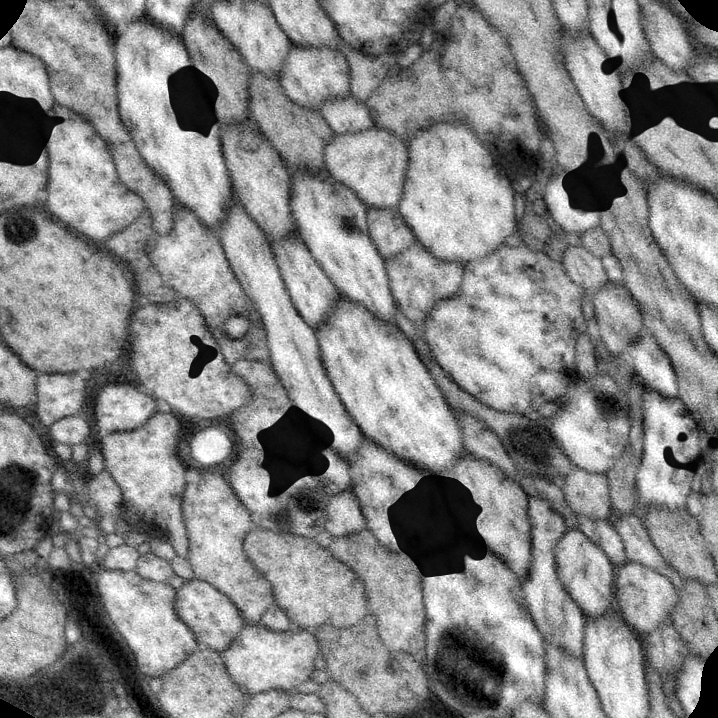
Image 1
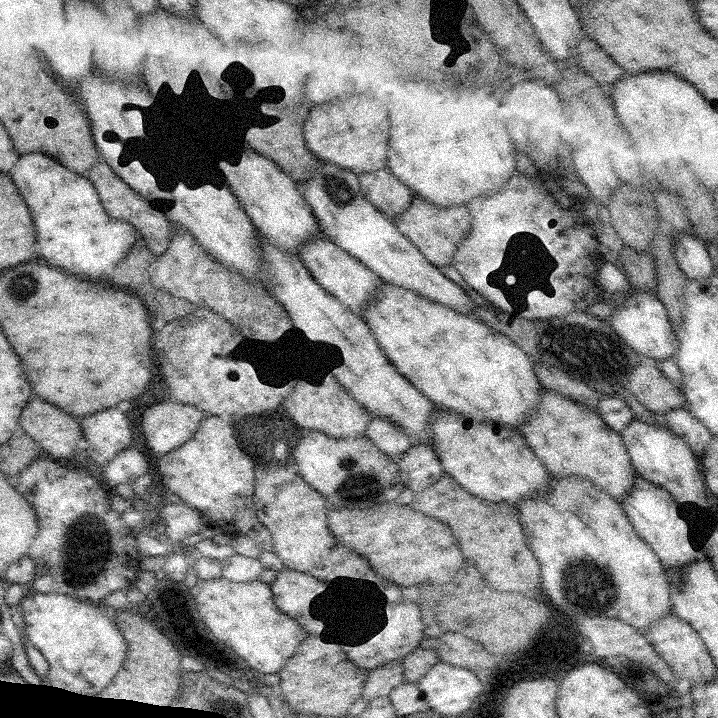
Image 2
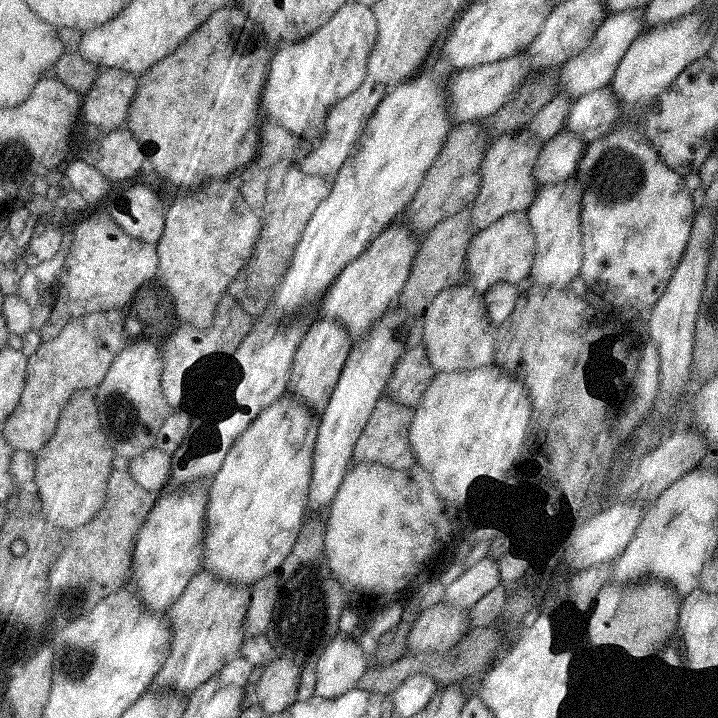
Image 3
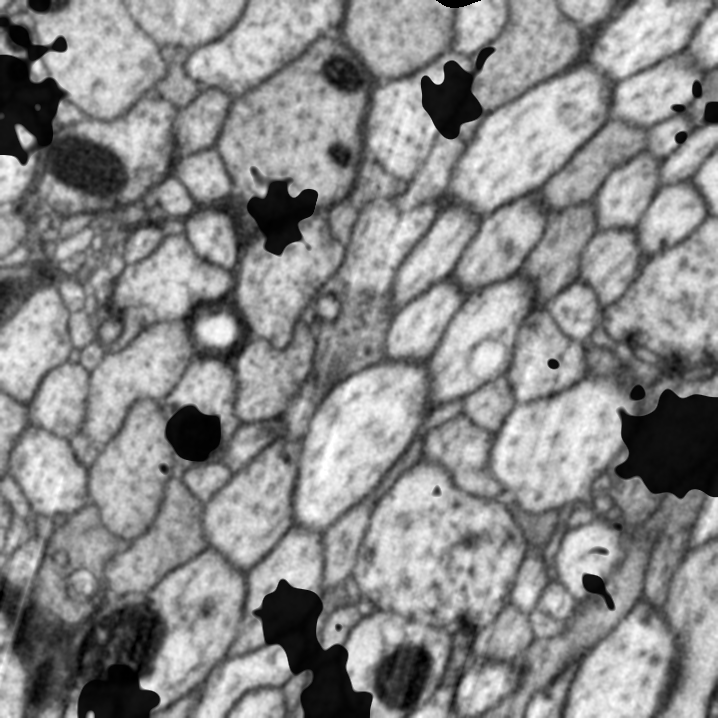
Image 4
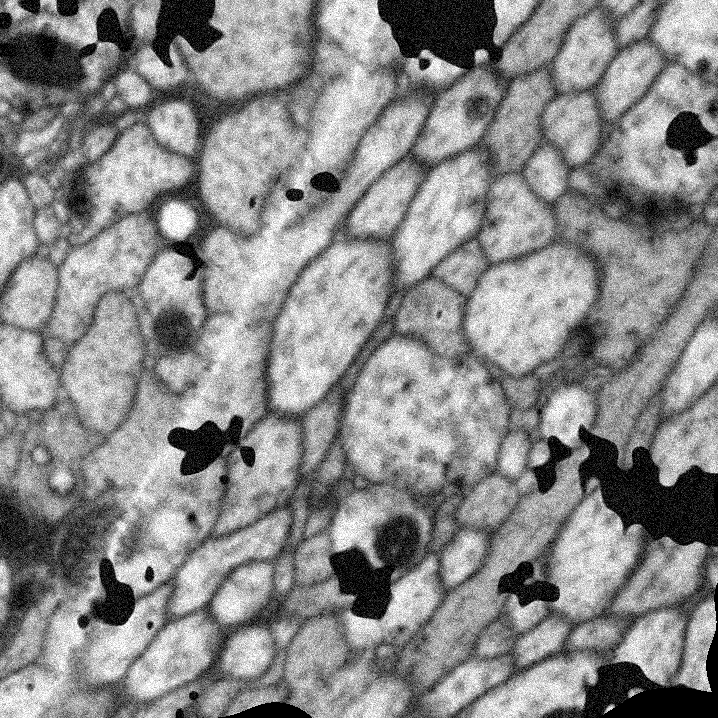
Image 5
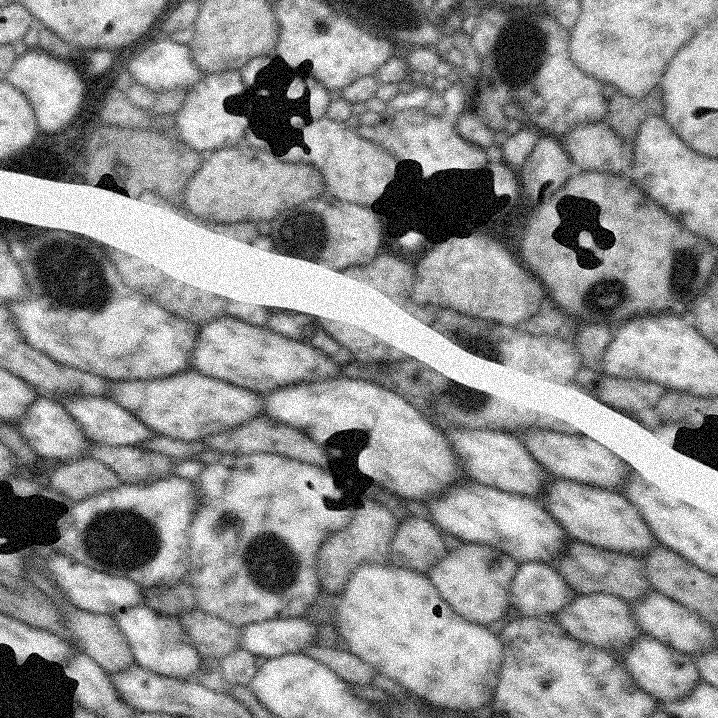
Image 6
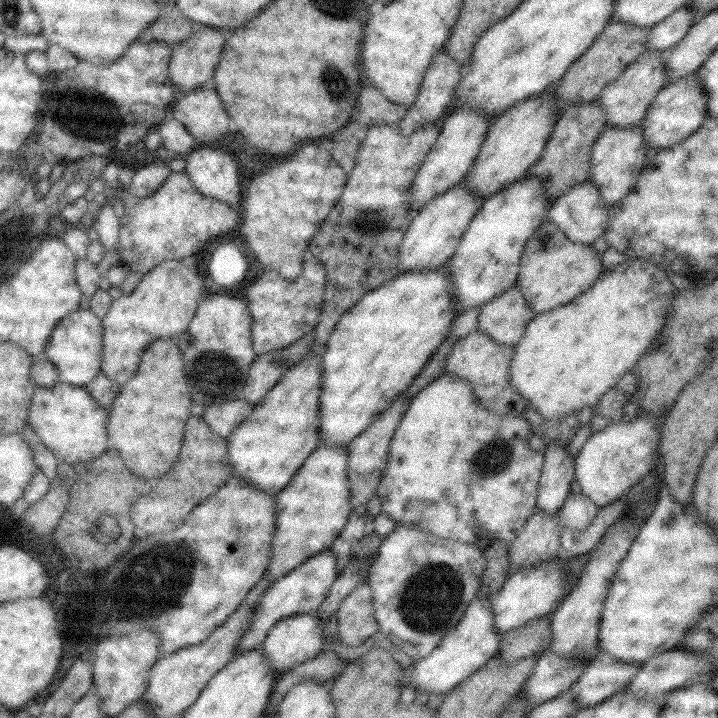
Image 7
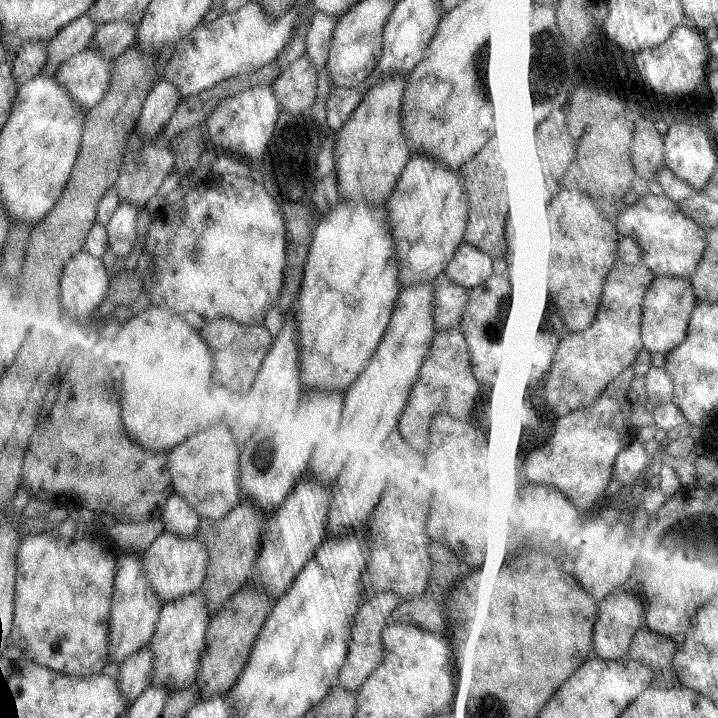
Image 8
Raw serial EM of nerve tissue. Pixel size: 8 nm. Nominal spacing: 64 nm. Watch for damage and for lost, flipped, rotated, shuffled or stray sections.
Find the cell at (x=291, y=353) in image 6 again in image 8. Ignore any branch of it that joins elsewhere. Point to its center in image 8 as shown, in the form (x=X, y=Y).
(x=427, y=212)

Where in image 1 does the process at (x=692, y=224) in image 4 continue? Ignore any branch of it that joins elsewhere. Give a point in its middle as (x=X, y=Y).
(x=299, y=15)

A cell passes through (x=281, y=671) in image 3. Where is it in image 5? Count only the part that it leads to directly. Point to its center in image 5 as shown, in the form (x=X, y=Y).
(x=313, y=564)

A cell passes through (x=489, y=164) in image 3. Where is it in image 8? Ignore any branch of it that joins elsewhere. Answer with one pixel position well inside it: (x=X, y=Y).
(x=178, y=643)

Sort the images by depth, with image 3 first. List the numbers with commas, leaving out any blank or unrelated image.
3, 2, 8, 1, 5, 4, 7, 6

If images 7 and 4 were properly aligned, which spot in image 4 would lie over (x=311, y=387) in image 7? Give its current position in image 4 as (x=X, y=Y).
(x=298, y=458)

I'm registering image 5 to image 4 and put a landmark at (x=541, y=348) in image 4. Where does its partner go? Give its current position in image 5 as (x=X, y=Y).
(x=517, y=204)

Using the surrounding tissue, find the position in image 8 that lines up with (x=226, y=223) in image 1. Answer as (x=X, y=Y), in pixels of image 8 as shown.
(x=337, y=551)

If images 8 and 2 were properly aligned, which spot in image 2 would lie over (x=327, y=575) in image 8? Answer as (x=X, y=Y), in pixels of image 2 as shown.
(x=205, y=197)

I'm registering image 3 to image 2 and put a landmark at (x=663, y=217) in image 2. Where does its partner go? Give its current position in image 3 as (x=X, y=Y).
(x=454, y=651)

